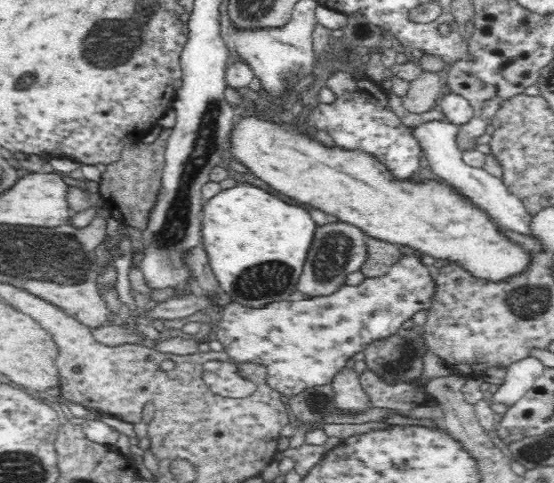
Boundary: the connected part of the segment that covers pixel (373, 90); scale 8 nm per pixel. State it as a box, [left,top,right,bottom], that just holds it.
[305,71,423,182]

